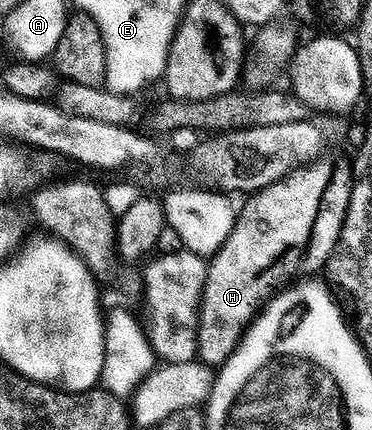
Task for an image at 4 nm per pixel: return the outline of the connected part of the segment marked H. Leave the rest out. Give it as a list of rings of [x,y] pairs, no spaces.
[[[326,160],[312,161],[290,171],[286,178],[268,189],[255,193],[241,207],[240,217],[224,248],[209,259],[206,292],[198,312],[198,358],[211,368],[225,366],[234,355],[248,327],[262,314],[264,307],[281,291],[281,284],[272,284],[272,260],[294,240],[304,240],[312,224],[318,198],[328,178]]]

